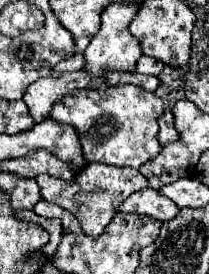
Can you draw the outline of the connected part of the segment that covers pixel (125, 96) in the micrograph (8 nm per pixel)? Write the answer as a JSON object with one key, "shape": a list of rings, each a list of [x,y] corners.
{"shape":[[[125,84],[101,90],[81,88],[53,106],[51,118],[77,130],[85,162],[103,162],[111,166],[139,168],[161,152],[157,140],[157,118],[163,114],[163,102],[153,92]]]}

